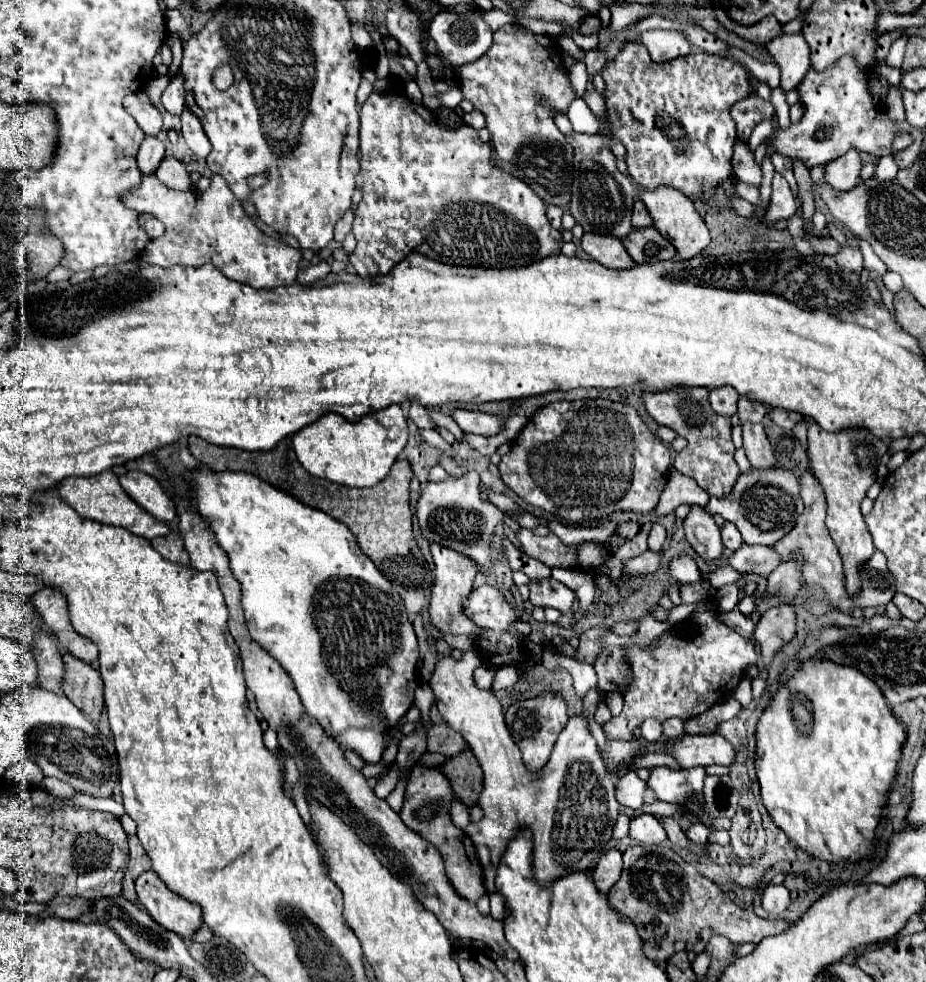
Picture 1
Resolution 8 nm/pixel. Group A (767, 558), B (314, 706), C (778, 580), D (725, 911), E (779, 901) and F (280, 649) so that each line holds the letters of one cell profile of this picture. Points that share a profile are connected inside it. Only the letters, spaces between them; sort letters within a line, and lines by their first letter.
A
B F
C
D
E

